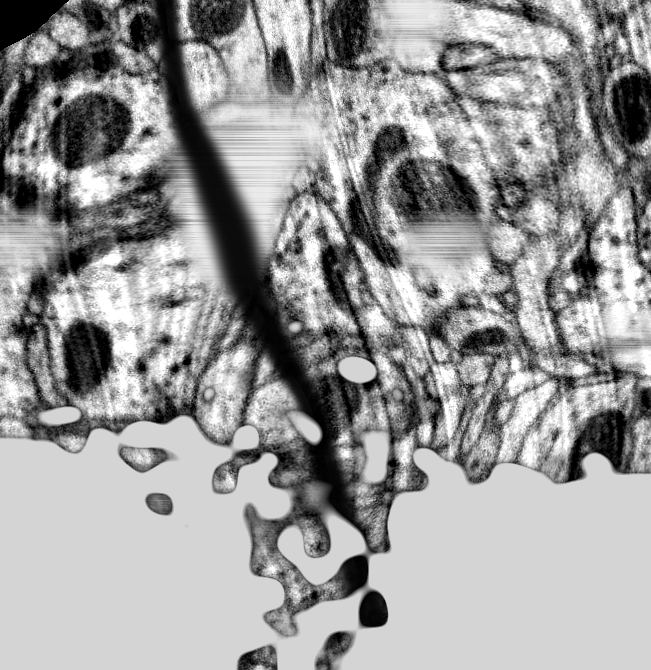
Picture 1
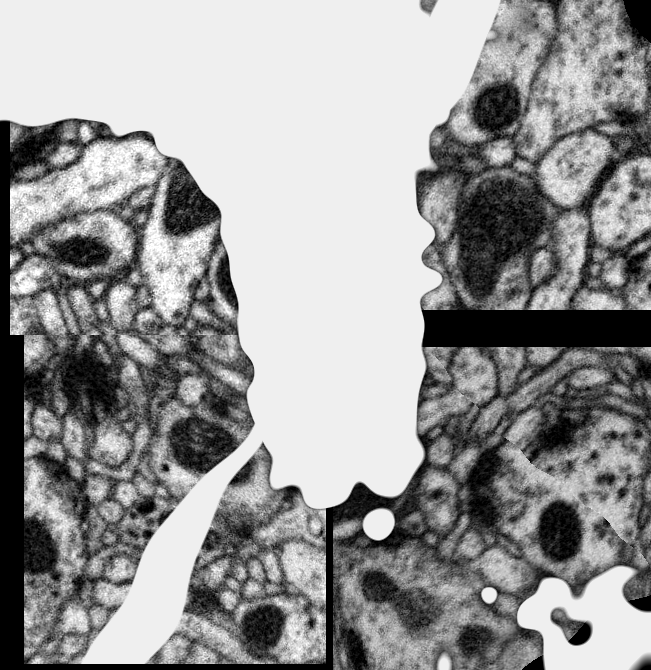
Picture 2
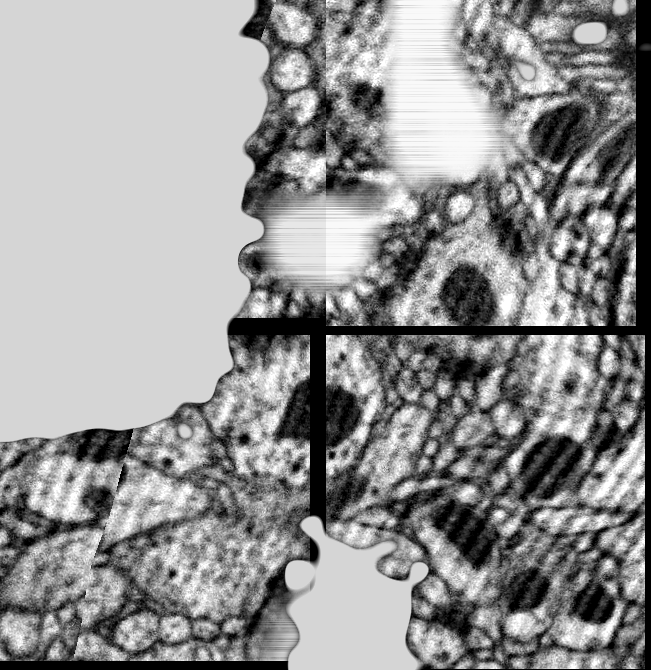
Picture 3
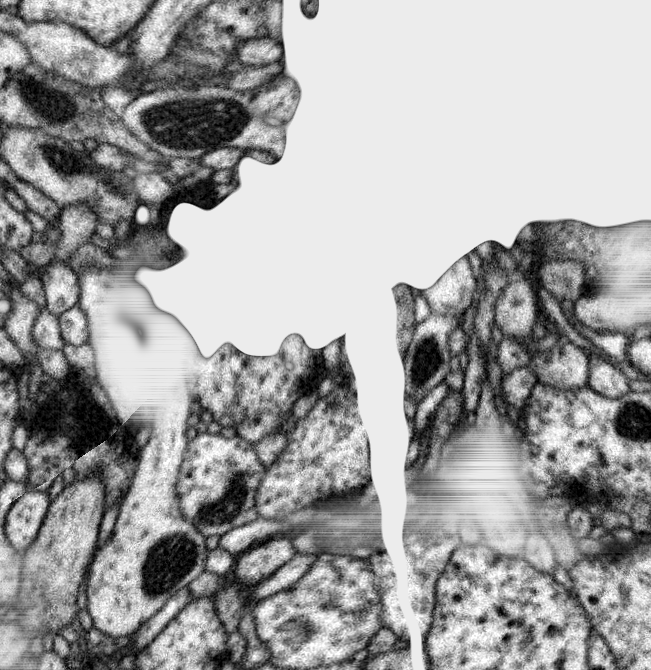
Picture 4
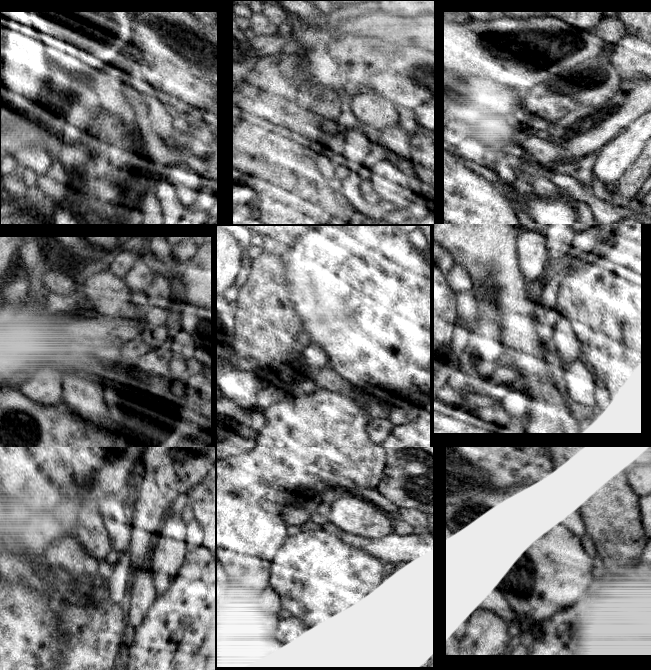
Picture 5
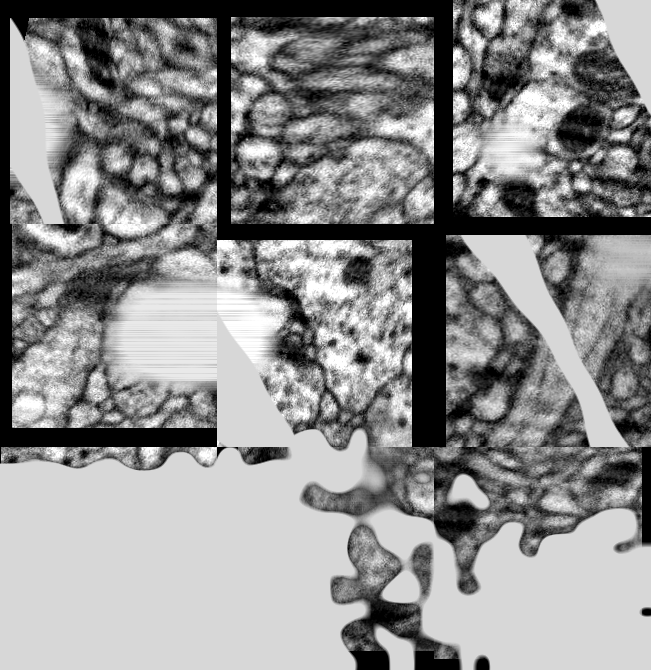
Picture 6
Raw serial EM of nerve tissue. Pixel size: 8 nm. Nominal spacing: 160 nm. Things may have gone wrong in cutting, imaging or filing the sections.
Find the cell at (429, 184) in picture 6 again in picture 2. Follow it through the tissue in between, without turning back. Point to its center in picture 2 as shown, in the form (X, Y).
(511, 574)

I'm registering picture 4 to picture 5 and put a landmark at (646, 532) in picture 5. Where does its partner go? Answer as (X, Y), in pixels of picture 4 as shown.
(33, 545)

